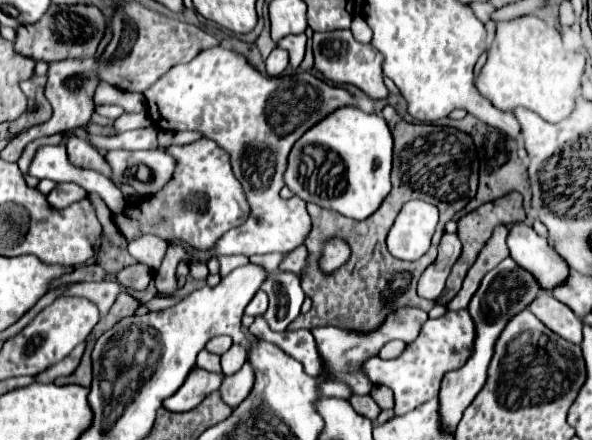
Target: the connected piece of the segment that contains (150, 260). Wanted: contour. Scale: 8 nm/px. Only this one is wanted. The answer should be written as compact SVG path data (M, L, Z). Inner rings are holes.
M142 235L134 241L128 243L128 253L138 261L138 263L144 263L148 265L150 269L158 269L160 263L162 263L162 257L166 253L166 243L160 241L158 237L154 235Z

